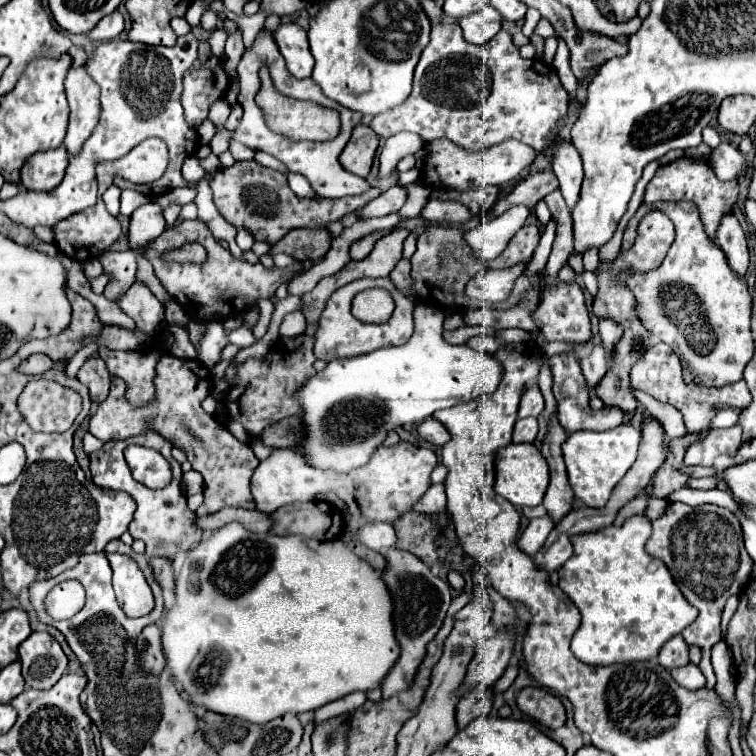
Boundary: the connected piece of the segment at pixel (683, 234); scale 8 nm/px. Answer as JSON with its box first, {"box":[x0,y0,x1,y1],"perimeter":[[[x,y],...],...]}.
{"box":[623,201,755,387],"perimeter":[[[689,201],[641,203],[623,231],[623,249],[635,243],[637,225],[651,209],[663,211],[675,223],[675,241],[659,269],[627,275],[625,279],[639,305],[637,317],[651,335],[671,345],[683,359],[687,383],[721,387],[743,379],[743,369],[755,353],[751,335],[753,297],[749,287],[733,273],[721,247],[705,233],[699,211]]]}

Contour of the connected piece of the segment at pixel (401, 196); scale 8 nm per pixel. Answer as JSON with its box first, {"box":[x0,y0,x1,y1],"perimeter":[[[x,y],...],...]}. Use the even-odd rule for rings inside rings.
{"box":[359,187,407,219],"perimeter":[[[391,187],[389,191],[381,193],[377,199],[373,199],[369,205],[365,205],[363,209],[359,209],[359,215],[363,219],[369,219],[369,217],[381,217],[381,215],[387,215],[387,213],[397,213],[403,203],[407,201],[407,189],[405,187]]]}

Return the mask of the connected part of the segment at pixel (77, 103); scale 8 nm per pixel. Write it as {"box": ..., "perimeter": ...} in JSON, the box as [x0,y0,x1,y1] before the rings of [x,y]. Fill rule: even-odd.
{"box":[65,65,99,153],"perimeter":[[[81,65],[69,69],[65,91],[71,107],[65,147],[69,153],[77,153],[99,121],[99,85],[89,77],[85,65]]]}

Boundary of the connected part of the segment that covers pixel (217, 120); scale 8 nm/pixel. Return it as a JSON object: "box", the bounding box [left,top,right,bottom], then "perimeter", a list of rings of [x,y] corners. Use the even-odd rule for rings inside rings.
{"box":[209,99,231,127],"perimeter":[[[221,99],[221,101],[217,101],[217,103],[213,103],[213,105],[211,105],[209,119],[213,121],[213,125],[221,127],[221,125],[227,121],[229,113],[231,113],[231,107],[229,107],[229,103],[227,103],[225,99]]]}

